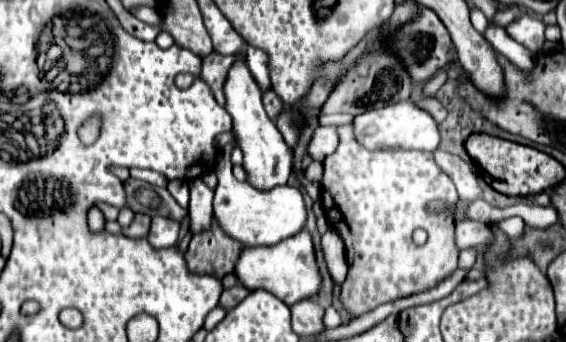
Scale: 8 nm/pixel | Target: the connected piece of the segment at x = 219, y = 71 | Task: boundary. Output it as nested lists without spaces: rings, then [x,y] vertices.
[[[211,52],[209,56],[203,58],[201,78],[205,78],[205,82],[211,86],[217,104],[221,104],[223,108],[225,108],[223,86],[225,86],[227,74],[229,74],[229,66],[233,66],[237,60],[239,60],[237,54],[233,54],[233,56],[223,56],[223,54],[219,54],[219,52]]]

